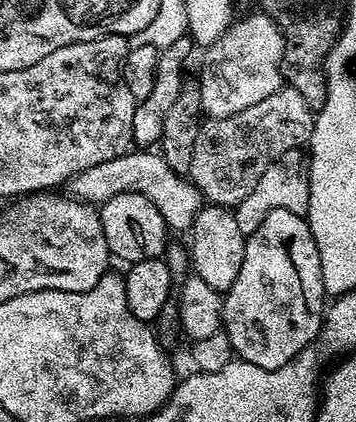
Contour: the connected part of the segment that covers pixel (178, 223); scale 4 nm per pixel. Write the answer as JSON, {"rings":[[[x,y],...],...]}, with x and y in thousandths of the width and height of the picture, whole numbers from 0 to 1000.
{"rings":[[[365,358],[334,367],[334,377],[301,377],[301,386],[278,386],[278,396],[244,396],[244,405],[222,405],[222,415],[211,415],[205,427],[191,431],[188,448],[216,474],[264,491],[284,488],[301,472],[323,472],[323,462],[348,457],[402,462],[402,472],[424,472],[424,481],[435,481],[435,491],[447,491],[447,509],[458,509],[466,533],[486,547],[497,547],[497,543],[539,545],[548,509],[559,509],[570,483],[565,455],[542,441],[528,417],[494,410],[441,358]]]}

